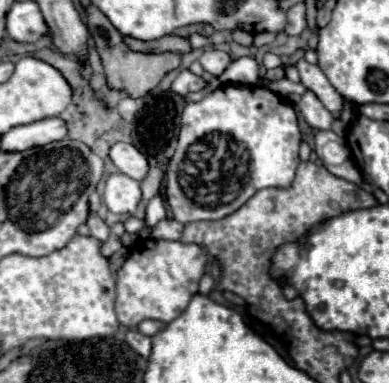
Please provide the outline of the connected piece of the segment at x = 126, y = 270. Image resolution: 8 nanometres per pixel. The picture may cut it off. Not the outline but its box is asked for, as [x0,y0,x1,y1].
[116,240,206,328]

